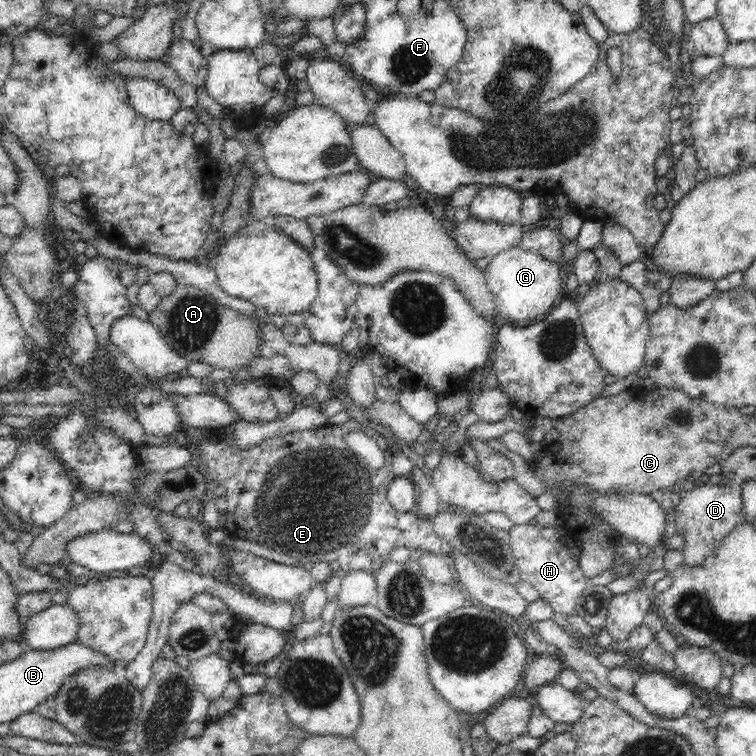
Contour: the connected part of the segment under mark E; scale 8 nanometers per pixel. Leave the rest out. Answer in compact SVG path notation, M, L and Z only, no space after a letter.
M348 420L341 425L324 426L274 436L274 438L268 438L262 443L256 444L251 450L243 450L230 446L225 440L217 437L217 434L215 434L217 428L212 428L210 431L208 428L192 428L182 424L178 433L182 442L186 443L187 446L194 447L196 463L202 469L203 476L208 482L211 482L212 485L222 485L222 488L226 489L224 497L226 498L226 505L229 507L226 508L226 513L223 517L223 527L224 531L231 537L247 541L256 541L277 552L297 557L300 560L305 559L306 561L310 561L313 565L320 562L330 564L335 561L340 565L341 573L356 570L374 574L375 572L378 572L378 568L382 563L389 560L389 554L400 547L406 547L406 549L409 549L410 551L421 549L422 552L433 555L443 555L445 557L452 554L452 552L456 552L457 550L454 550L449 542L442 540L436 535L433 528L433 522L429 518L412 513L397 512L390 503L388 503L388 500L386 499L386 490L388 490L388 485L392 484L392 480L395 480L397 477L393 470L390 470L389 468L383 470L369 469L369 467L360 461L359 458L356 458L354 452L348 448L348 445L346 445L346 442L344 441L344 436L350 434L350 432L363 431L370 433L372 430L373 427L368 423L359 423L354 420Z

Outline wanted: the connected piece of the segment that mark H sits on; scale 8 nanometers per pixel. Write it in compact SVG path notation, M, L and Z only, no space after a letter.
M526 524L514 525L509 531L511 536L510 549L520 576L524 582L528 582L539 592L540 599L546 599L554 612L567 616L577 614L577 602L579 594L587 587L587 578L581 570L578 558L572 555L561 541L550 541L540 533L539 526Z

